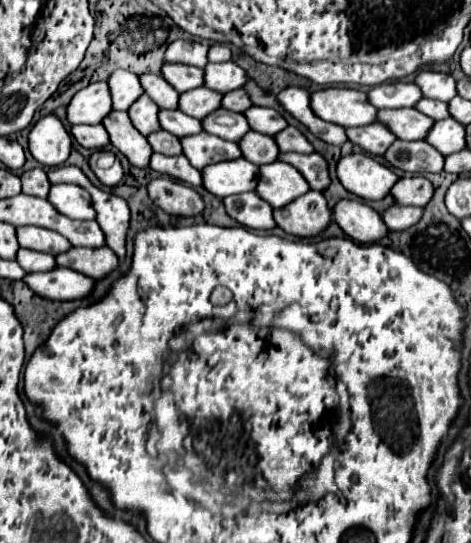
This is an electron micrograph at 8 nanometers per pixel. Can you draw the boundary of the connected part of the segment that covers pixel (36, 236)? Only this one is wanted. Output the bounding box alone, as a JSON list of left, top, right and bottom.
[17,226,73,256]

